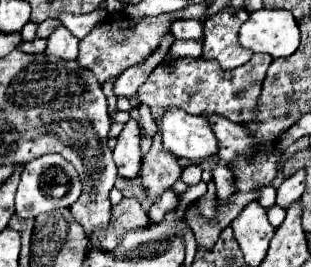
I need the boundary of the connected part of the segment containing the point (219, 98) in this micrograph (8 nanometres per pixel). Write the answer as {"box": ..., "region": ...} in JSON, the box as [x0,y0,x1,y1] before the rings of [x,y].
{"box":[138,54,274,124],"region":[[[254,54],[250,62],[234,70],[222,70],[218,62],[204,58],[178,58],[174,64],[160,64],[138,88],[138,98],[150,106],[156,120],[168,108],[180,108],[192,116],[224,116],[236,124],[254,122],[254,110],[260,100],[266,70],[274,58],[268,54]]]}

